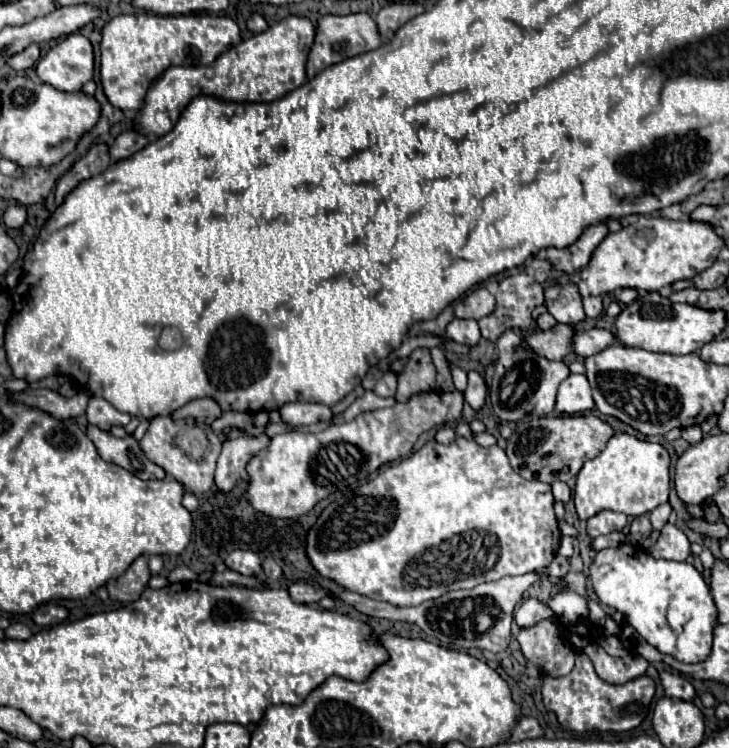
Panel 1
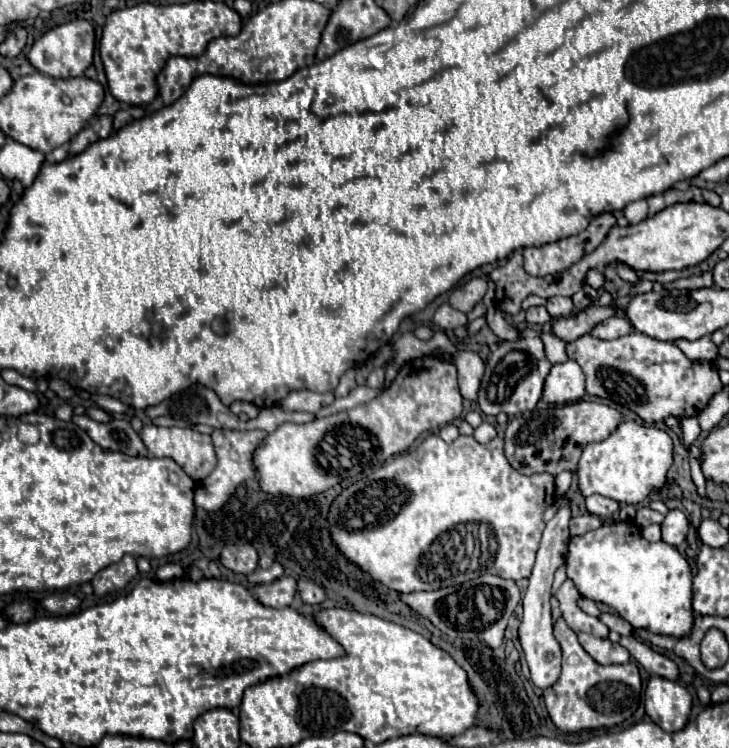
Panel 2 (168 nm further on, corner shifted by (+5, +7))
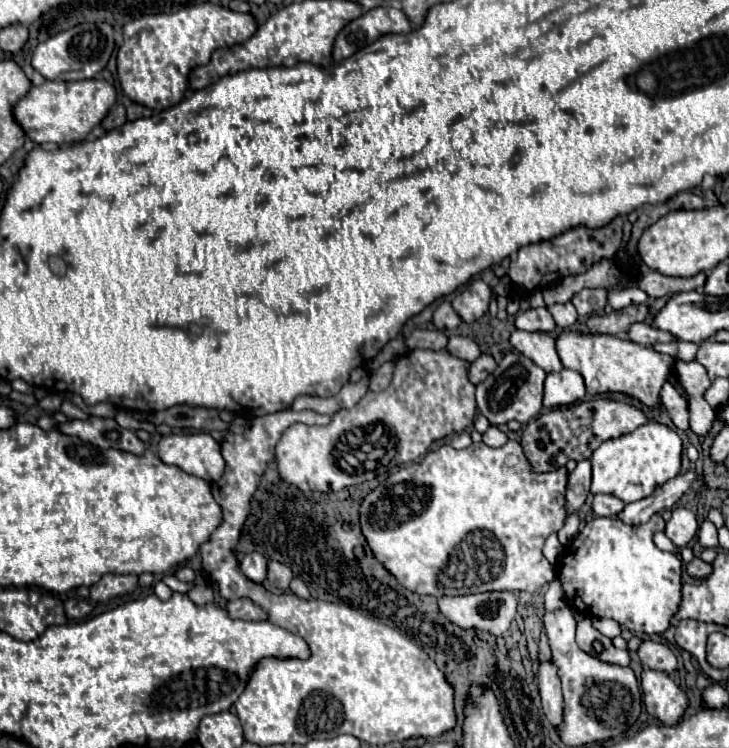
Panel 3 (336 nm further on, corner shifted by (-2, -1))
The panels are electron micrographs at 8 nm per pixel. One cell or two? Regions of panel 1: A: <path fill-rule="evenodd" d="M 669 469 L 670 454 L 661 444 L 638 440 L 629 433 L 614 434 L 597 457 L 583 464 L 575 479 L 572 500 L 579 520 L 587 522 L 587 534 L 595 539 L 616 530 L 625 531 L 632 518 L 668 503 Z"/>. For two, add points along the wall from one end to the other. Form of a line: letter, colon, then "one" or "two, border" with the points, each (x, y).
A: two, border (631, 518), (624, 513), (604, 509), (586, 521)

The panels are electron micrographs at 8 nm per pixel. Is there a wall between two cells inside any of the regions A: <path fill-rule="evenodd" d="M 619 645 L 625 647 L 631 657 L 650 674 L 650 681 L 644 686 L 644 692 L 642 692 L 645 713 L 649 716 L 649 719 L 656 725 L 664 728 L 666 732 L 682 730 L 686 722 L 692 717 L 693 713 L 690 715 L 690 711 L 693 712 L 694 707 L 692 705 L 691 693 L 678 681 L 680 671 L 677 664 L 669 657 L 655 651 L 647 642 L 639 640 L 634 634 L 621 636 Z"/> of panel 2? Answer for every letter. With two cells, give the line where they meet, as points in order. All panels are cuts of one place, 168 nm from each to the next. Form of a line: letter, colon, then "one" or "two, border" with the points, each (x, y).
A: two, border (650, 676), (658, 674), (677, 680)

